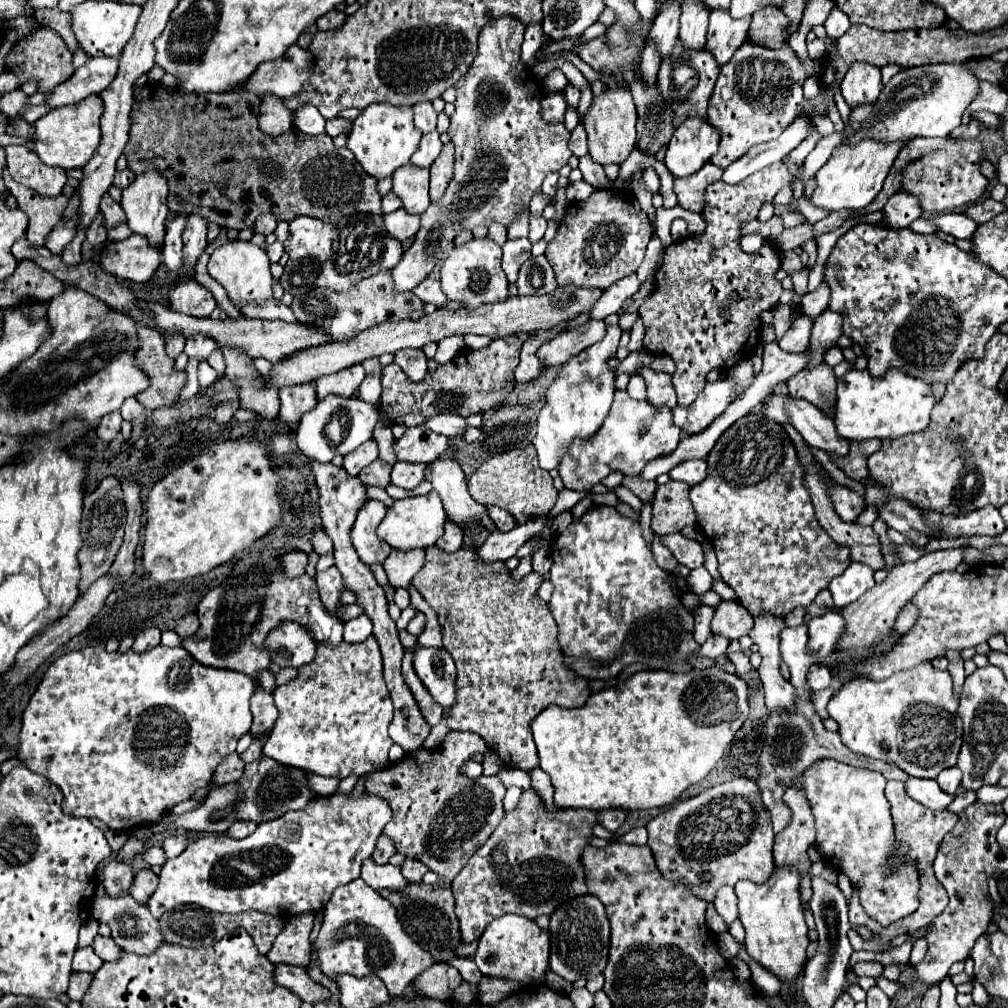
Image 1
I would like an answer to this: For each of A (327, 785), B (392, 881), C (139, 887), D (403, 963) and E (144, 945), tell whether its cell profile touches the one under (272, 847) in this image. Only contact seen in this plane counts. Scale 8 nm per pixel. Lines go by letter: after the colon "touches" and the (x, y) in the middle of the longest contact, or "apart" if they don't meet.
A: touches (324, 795)
B: touches (362, 864)
C: touches (154, 890)
D: touches (336, 887)
E: touches (150, 912)

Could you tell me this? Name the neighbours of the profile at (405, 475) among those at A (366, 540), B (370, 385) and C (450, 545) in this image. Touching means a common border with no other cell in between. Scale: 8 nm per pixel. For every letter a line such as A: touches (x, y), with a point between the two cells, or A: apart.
A: apart
B: apart
C: apart

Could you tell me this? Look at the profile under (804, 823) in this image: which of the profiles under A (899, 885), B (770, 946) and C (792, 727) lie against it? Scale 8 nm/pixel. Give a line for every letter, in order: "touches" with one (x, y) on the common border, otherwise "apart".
A: touches (812, 814)
B: touches (799, 881)
C: touches (789, 810)

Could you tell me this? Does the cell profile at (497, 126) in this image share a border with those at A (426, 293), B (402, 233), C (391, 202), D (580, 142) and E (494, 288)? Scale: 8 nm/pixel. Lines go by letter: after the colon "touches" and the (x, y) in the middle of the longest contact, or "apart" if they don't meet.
A: touches (420, 282)
B: touches (418, 229)
C: apart
D: touches (568, 142)
E: touches (446, 255)

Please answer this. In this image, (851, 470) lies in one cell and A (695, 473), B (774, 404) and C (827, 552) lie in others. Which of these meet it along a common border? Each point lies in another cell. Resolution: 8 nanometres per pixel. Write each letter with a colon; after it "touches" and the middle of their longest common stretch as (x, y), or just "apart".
A: apart
B: touches (842, 455)
C: apart

